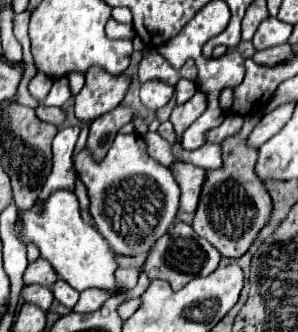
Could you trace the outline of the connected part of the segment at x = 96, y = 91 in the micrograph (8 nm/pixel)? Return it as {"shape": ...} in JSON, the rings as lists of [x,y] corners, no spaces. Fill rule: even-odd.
{"shape":[[[94,65],[86,73],[86,85],[76,95],[74,113],[80,121],[92,123],[100,115],[112,111],[122,103],[128,93],[132,77],[126,73],[112,75],[106,69]]]}

